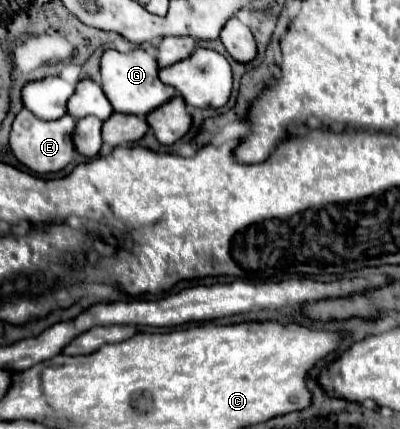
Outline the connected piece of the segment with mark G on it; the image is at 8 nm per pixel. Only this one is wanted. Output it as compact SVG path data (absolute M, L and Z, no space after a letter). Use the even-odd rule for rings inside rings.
M134 48L126 54L120 54L116 50L104 50L102 54L102 90L106 98L110 100L114 112L124 112L124 114L136 114L136 116L146 116L158 106L162 106L166 100L170 100L176 90L172 86L166 86L158 78L158 62L152 54L148 54L144 48Z

